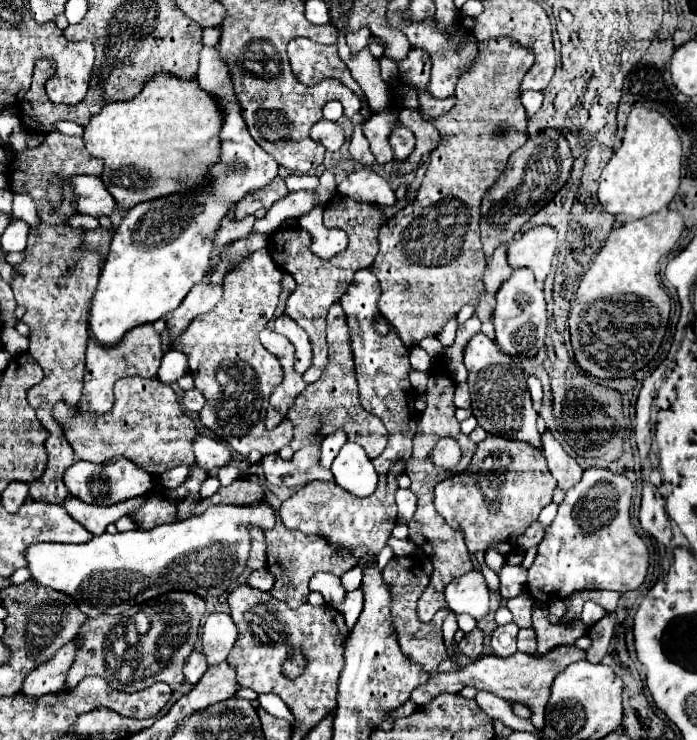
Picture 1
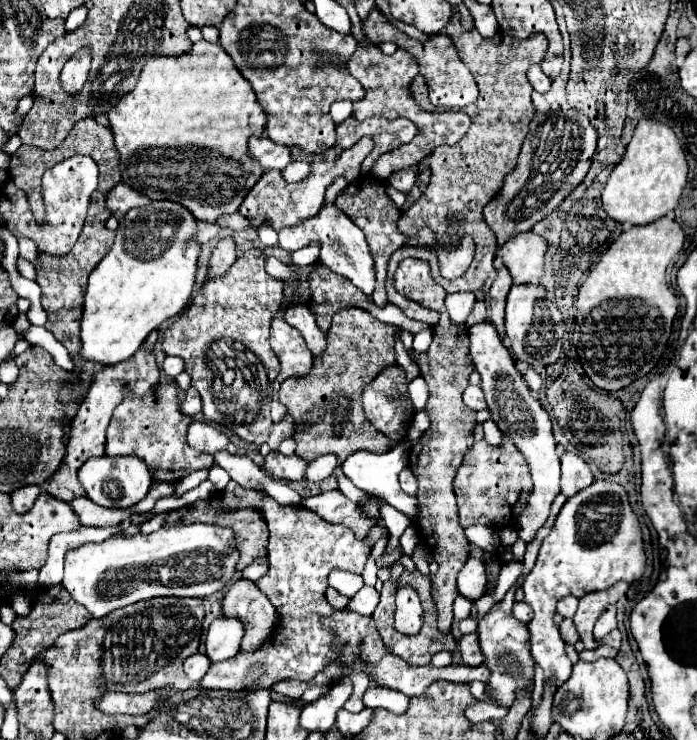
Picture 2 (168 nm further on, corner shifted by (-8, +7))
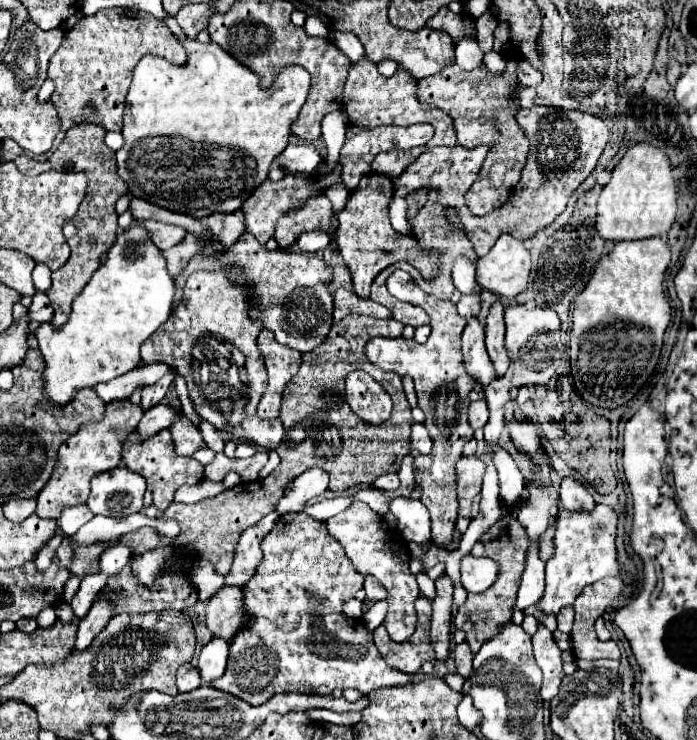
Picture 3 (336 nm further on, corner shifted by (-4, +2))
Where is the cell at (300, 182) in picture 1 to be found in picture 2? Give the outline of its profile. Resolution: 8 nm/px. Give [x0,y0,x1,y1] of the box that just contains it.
[282,161,308,183]

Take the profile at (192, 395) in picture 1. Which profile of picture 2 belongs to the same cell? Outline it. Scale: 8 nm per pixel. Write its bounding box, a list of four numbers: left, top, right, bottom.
[180,387,202,417]

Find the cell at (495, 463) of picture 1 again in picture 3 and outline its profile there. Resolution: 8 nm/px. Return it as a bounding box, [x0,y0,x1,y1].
[456,456,486,518]

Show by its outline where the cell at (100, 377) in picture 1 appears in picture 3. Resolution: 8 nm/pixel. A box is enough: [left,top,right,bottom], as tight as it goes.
[36,400,142,518]

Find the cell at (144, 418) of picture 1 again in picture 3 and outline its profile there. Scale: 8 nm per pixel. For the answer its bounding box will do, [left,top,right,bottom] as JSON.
[122,430,204,510]

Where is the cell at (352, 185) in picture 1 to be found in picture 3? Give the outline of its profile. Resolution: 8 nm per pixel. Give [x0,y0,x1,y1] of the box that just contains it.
[390,196,412,236]

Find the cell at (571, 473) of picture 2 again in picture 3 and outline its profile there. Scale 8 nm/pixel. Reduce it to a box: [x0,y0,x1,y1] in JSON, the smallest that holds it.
[560,476,594,510]

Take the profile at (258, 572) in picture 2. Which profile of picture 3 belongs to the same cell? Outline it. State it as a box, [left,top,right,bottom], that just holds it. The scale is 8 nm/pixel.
[226,512,278,588]

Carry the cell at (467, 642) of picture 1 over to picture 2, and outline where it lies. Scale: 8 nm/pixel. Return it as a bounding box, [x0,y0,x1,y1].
[458,633,484,667]

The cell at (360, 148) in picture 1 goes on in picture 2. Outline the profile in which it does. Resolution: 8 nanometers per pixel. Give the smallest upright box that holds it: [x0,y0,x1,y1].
[240,137,372,231]

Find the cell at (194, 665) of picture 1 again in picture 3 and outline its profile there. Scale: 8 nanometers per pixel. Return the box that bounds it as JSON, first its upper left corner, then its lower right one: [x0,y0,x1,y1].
[176,664,202,692]

